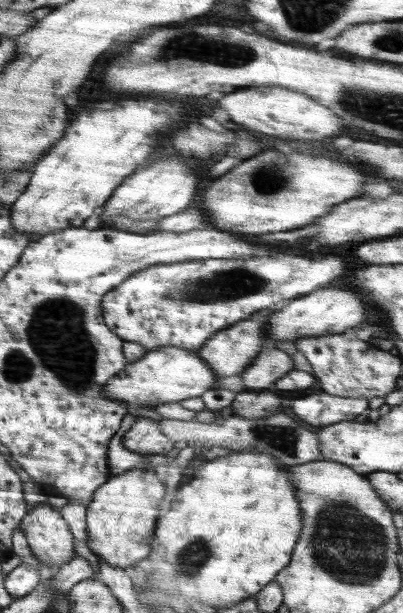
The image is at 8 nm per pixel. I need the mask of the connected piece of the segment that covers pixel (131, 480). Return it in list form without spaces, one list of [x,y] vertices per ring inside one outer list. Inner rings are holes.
[[[133,467],[126,473],[113,475],[112,480],[105,482],[105,486],[101,485],[96,490],[93,500],[87,505],[86,523],[88,540],[86,545],[94,553],[95,557],[105,560],[110,566],[115,566],[123,570],[128,570],[136,565],[138,561],[148,557],[151,552],[151,536],[155,531],[155,524],[159,518],[159,502],[165,494],[165,486],[163,482],[159,482],[157,474],[153,472],[153,468]]]

